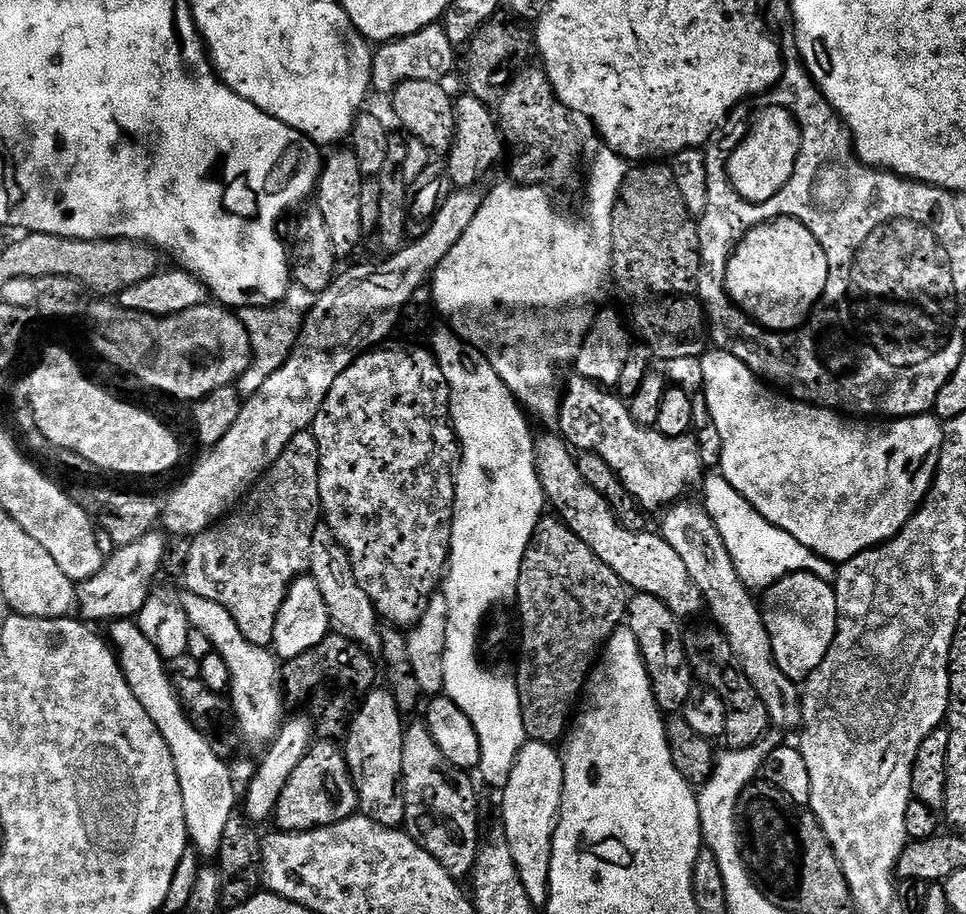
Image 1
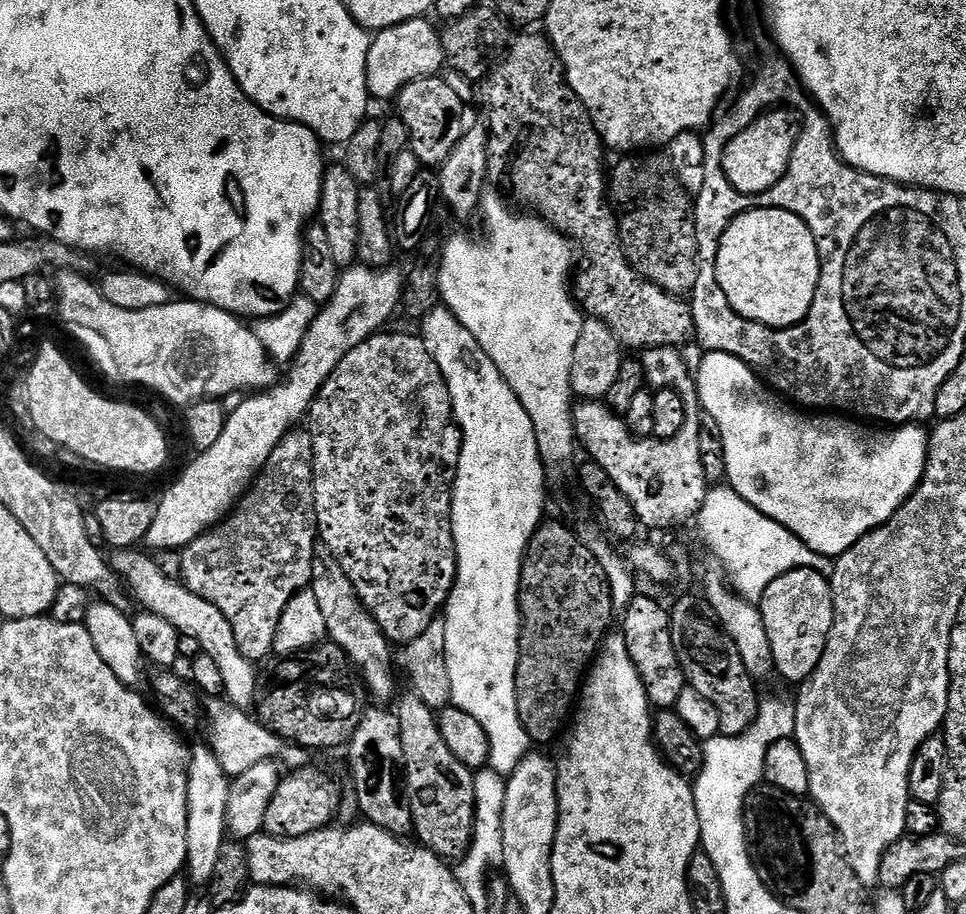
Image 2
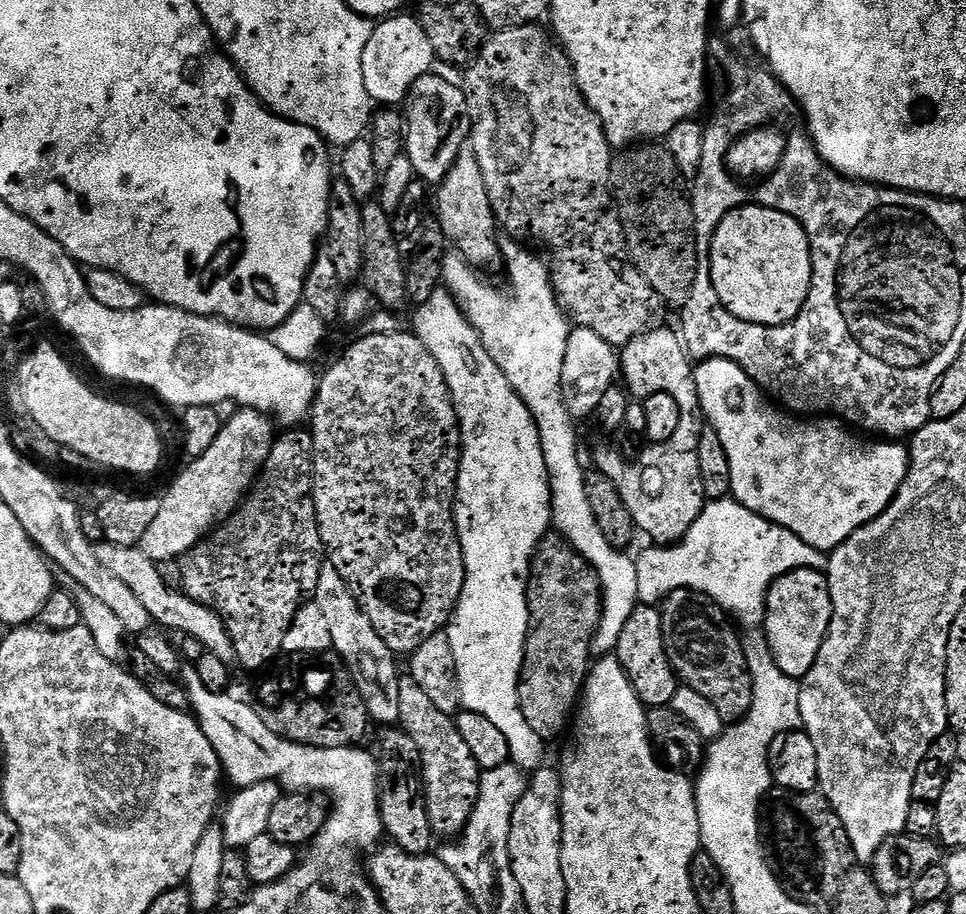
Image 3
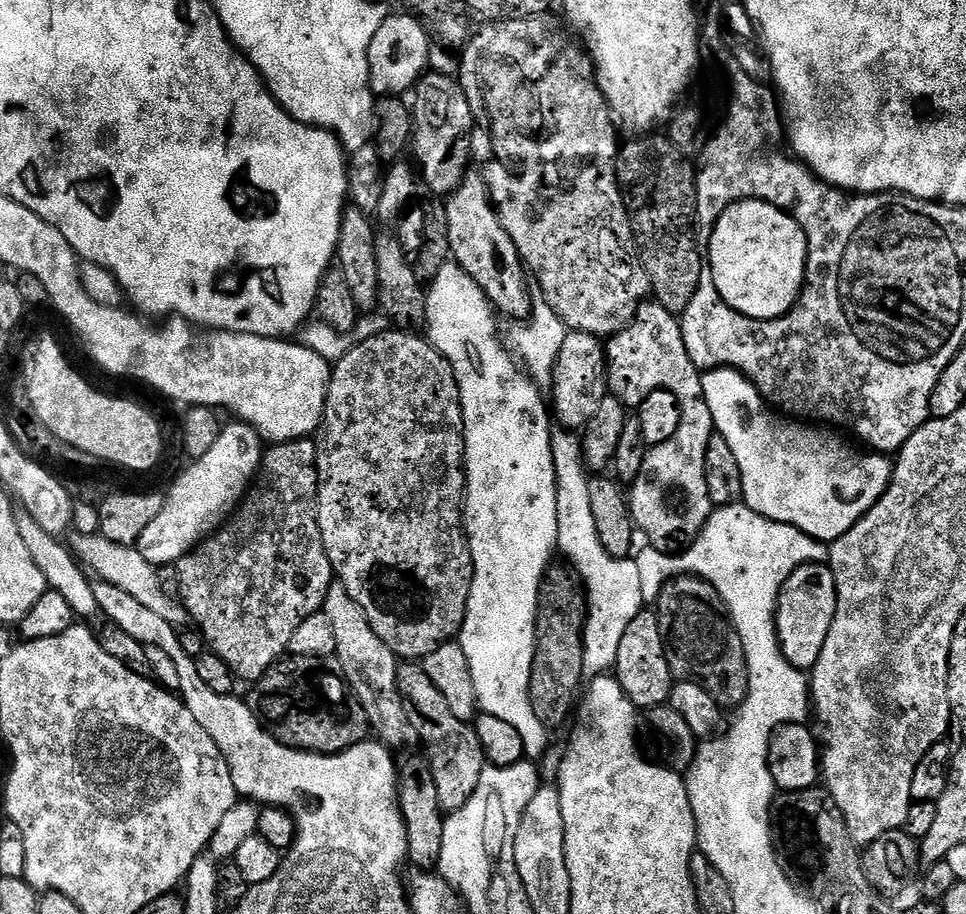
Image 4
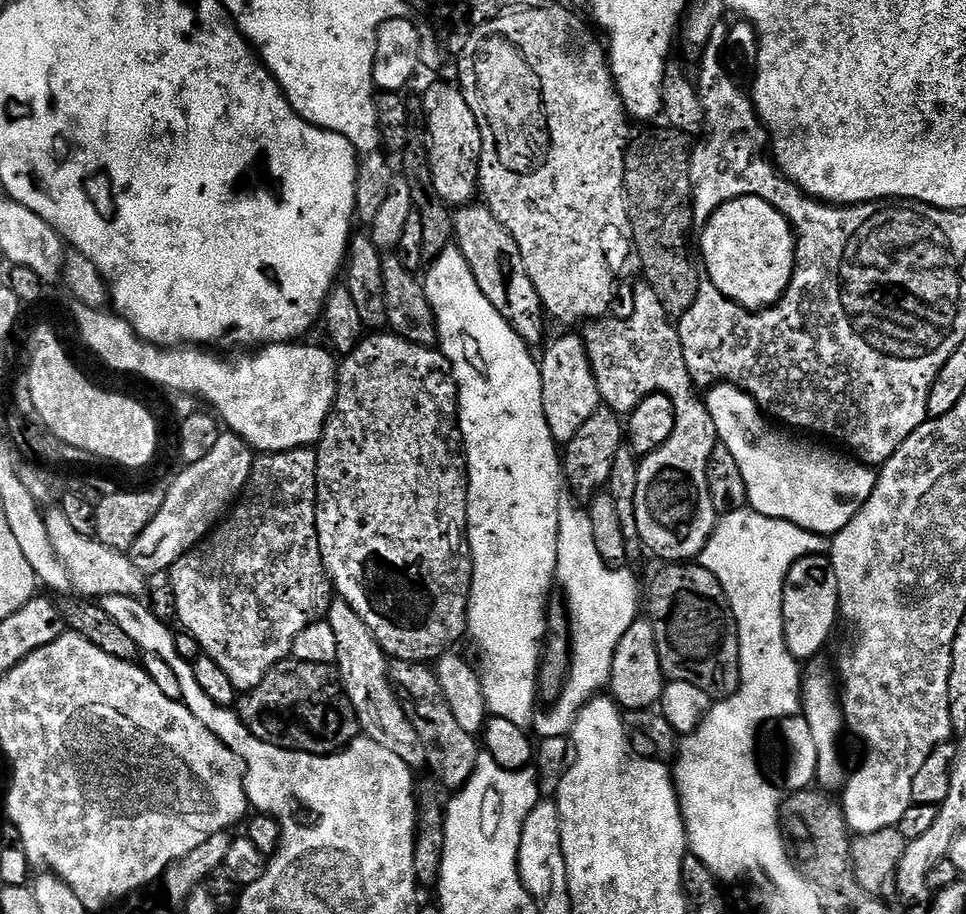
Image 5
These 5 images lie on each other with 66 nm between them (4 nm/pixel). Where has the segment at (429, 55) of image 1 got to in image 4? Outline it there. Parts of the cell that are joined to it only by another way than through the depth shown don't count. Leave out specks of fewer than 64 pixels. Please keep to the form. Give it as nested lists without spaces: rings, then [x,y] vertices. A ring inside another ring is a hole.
[[[389,14],[378,26],[378,34],[370,41],[368,51],[368,73],[370,86],[377,97],[400,96],[403,92],[411,93],[420,83],[420,77],[429,71],[428,48],[430,41],[424,27],[410,15]]]

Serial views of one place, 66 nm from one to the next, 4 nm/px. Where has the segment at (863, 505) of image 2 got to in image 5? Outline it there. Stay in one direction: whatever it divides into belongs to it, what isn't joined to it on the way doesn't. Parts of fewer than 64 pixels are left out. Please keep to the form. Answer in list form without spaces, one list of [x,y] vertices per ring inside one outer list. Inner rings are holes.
[[[732,384],[713,386],[707,389],[706,403],[710,418],[714,418],[717,441],[728,448],[730,454],[734,454],[742,470],[748,494],[747,507],[751,511],[775,520],[789,520],[791,524],[797,524],[807,532],[835,534],[850,523],[854,514],[858,514],[858,510],[862,510],[862,506],[870,498],[876,485],[877,473],[869,465],[843,451],[831,452],[828,448],[819,448],[818,445],[807,444],[804,440],[791,440],[787,436],[789,433],[781,430],[761,412],[755,398],[747,396],[741,388],[736,388]]]

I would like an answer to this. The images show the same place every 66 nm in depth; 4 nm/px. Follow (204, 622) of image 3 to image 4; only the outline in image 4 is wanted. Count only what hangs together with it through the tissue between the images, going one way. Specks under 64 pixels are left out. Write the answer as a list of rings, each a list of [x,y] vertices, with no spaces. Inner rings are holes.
[[[76,534],[73,537],[70,548],[75,559],[97,581],[104,581],[118,587],[119,590],[126,591],[131,597],[142,602],[142,605],[146,606],[152,613],[158,614],[159,617],[164,618],[166,622],[172,625],[184,626],[189,623],[190,617],[184,605],[180,603],[179,599],[166,594],[164,589],[165,581],[160,580],[159,574],[156,573],[159,572],[157,565],[146,562],[146,558],[142,558],[142,554],[135,546],[115,544],[99,534],[94,536]]]

